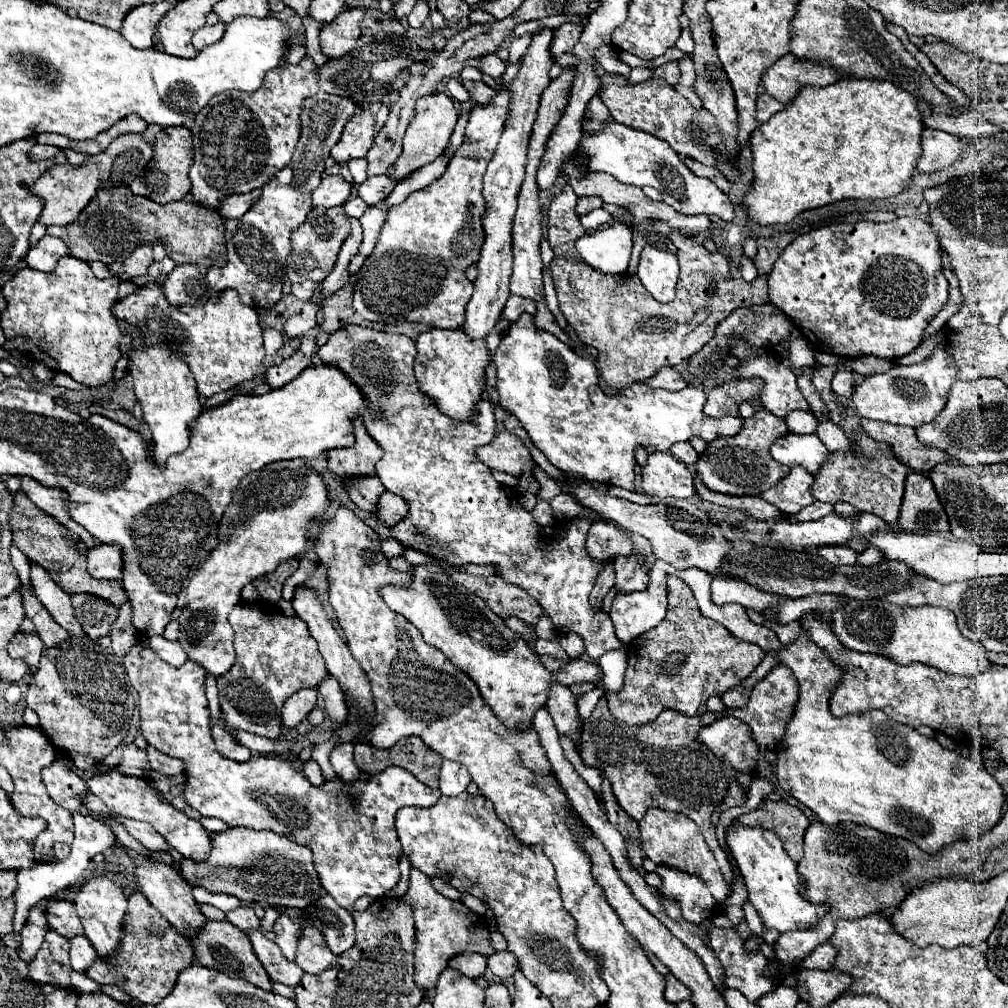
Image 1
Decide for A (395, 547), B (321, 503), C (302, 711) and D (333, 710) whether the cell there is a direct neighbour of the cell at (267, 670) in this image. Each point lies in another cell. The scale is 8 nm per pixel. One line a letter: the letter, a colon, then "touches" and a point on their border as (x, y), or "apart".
A: apart
B: touches (233, 638)
C: touches (289, 697)
D: touches (321, 680)

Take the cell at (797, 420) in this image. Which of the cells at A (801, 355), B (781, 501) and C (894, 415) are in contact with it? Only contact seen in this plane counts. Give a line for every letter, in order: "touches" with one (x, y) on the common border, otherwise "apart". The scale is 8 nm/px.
A: apart
B: apart
C: apart

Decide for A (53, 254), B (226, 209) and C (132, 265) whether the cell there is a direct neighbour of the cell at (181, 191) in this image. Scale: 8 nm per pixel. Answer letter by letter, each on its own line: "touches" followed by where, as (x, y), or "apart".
A: apart
B: apart
C: apart

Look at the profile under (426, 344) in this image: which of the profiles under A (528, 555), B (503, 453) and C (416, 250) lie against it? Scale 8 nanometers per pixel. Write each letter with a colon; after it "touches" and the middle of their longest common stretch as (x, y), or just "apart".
A: touches (431, 398)
B: apart
C: touches (446, 327)

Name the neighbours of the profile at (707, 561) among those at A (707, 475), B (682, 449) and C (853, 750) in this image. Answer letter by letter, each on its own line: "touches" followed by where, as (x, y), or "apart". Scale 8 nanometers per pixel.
A: apart
B: apart
C: touches (686, 568)

